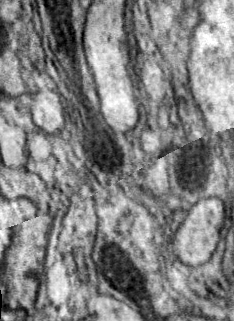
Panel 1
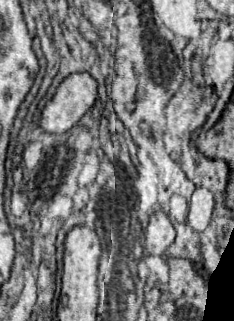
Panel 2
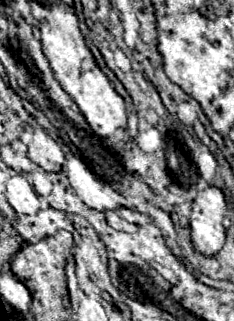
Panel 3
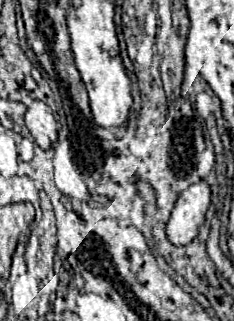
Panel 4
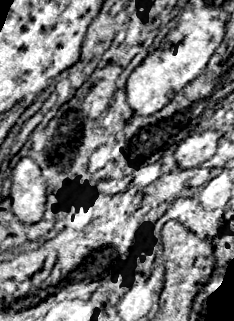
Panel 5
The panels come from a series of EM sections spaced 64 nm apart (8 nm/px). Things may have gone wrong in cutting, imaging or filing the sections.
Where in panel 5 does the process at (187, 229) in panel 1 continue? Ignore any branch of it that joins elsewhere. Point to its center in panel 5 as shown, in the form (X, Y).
(26, 197)

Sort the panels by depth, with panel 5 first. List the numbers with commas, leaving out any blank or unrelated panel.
5, 4, 3, 2, 1

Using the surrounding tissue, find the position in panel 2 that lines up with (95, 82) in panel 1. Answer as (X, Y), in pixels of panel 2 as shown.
(97, 277)

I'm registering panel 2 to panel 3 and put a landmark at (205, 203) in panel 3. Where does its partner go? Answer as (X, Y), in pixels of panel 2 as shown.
(58, 119)

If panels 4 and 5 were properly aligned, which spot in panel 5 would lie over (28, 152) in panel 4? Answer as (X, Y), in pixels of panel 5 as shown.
(199, 179)

